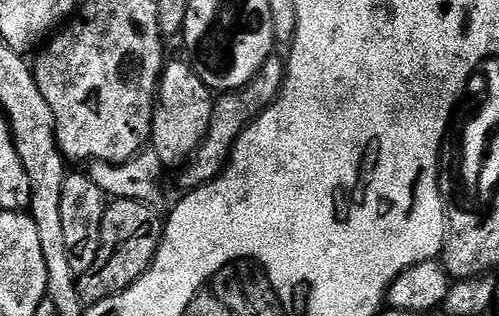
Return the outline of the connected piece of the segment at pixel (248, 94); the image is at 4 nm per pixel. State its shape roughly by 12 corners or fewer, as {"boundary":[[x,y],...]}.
{"boundary":[[274,53],[213,102],[210,129],[179,168],[181,192],[220,176],[238,137],[280,96]]}

